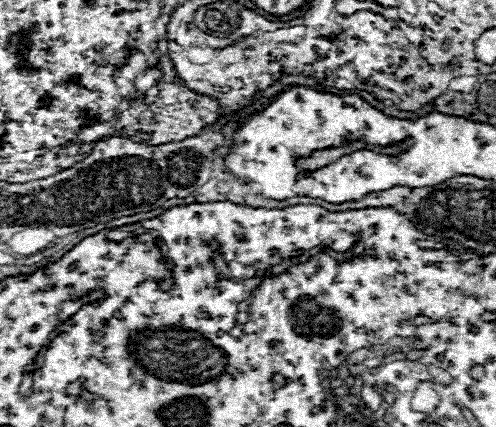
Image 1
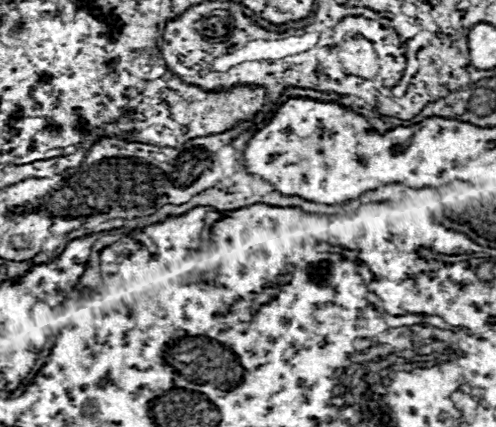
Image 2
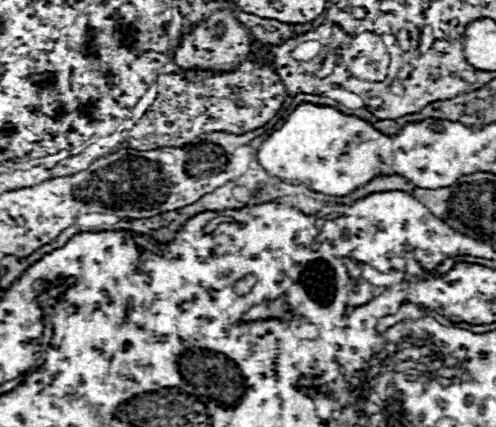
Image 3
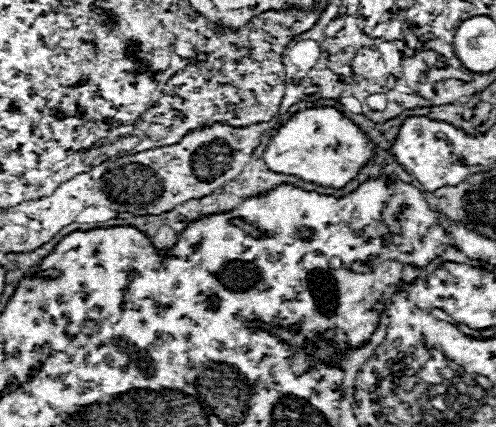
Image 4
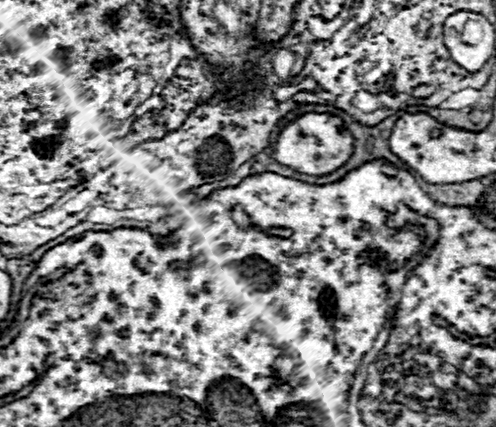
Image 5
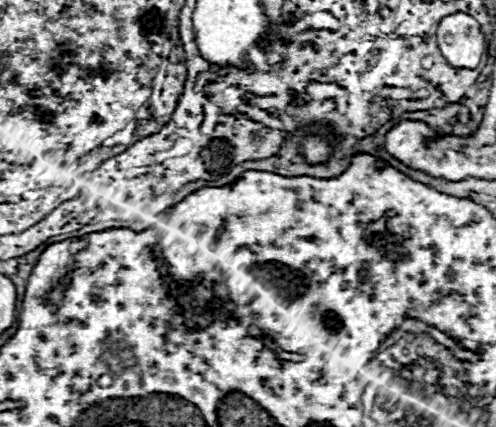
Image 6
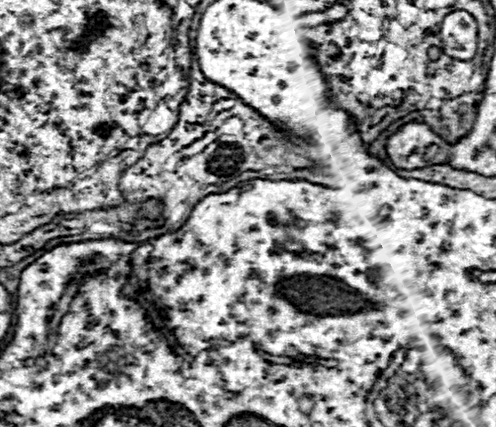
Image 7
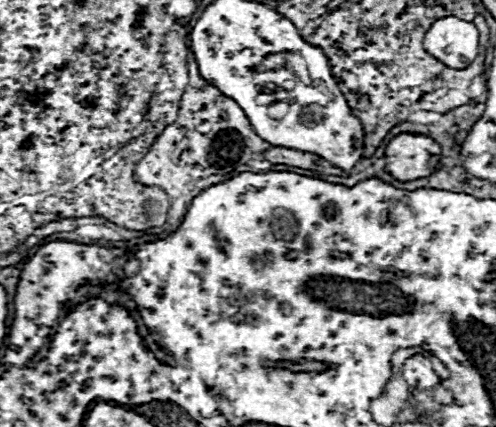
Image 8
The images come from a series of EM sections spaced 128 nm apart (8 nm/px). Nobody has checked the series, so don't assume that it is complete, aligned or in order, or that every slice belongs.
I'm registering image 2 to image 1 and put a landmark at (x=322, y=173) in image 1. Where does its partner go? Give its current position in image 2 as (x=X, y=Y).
(x=316, y=175)

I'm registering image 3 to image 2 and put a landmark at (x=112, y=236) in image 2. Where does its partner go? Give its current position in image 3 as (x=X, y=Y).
(x=118, y=234)

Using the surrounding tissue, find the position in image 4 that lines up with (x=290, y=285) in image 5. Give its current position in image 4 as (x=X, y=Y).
(x=293, y=288)

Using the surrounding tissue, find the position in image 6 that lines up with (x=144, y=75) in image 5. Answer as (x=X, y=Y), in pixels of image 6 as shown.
(x=142, y=75)

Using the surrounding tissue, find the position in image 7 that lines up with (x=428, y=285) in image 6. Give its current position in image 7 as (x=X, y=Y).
(x=430, y=283)

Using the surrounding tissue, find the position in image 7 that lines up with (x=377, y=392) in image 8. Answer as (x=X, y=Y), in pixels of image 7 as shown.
(x=379, y=397)

